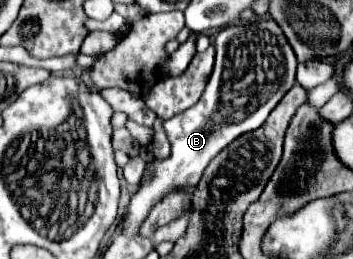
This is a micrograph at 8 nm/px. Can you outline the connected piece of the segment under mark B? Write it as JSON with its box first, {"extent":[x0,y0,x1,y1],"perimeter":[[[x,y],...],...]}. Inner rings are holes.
{"extent":[122,20,298,238],"perimeter":[[[260,20],[260,22],[250,22],[250,24],[228,26],[216,36],[214,46],[216,46],[216,62],[214,62],[214,70],[210,74],[208,86],[204,88],[200,102],[196,102],[196,106],[192,106],[164,122],[164,130],[168,134],[172,150],[170,150],[168,158],[152,160],[146,164],[140,188],[130,198],[128,212],[122,218],[122,234],[126,238],[132,238],[138,234],[142,222],[146,220],[148,212],[152,210],[152,206],[156,202],[160,202],[162,198],[166,198],[168,194],[172,194],[176,190],[194,190],[196,184],[200,182],[206,166],[210,164],[210,160],[220,150],[224,150],[232,140],[242,136],[244,132],[260,128],[264,124],[264,120],[268,118],[268,114],[272,112],[272,108],[282,100],[282,96],[296,82],[296,64],[298,64],[296,54],[294,54],[292,46],[288,44],[284,32],[280,30],[280,26],[274,20]]]}

